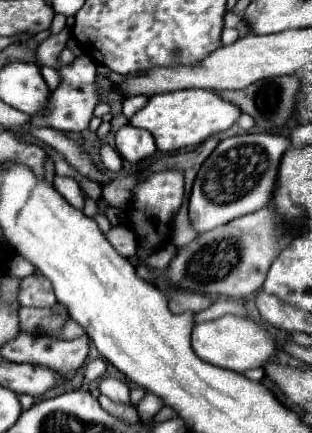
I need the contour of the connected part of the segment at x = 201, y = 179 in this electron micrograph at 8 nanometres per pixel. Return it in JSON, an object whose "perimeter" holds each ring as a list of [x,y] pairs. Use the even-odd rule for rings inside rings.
{"perimeter":[[[246,133],[224,139],[202,163],[196,175],[188,205],[192,229],[200,235],[266,207],[274,197],[280,159],[288,147],[288,137],[268,133]]]}

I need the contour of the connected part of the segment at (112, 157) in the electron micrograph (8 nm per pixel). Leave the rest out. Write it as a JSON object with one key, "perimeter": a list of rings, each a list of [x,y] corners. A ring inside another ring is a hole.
{"perimeter":[[[104,144],[100,150],[101,160],[105,168],[112,172],[118,172],[122,168],[122,158],[108,144]]]}

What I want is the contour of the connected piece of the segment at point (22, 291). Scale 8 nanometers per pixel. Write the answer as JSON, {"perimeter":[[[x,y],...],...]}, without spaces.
{"perimeter":[[[30,275],[20,281],[18,289],[20,307],[52,307],[56,305],[56,295],[52,283],[44,275]]]}

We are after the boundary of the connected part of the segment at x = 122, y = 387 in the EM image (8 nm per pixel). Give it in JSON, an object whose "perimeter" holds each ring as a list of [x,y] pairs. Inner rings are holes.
{"perimeter":[[[104,377],[104,379],[100,381],[98,389],[100,389],[102,395],[110,397],[112,401],[130,403],[130,387],[128,387],[124,381],[116,379],[116,377]]]}

